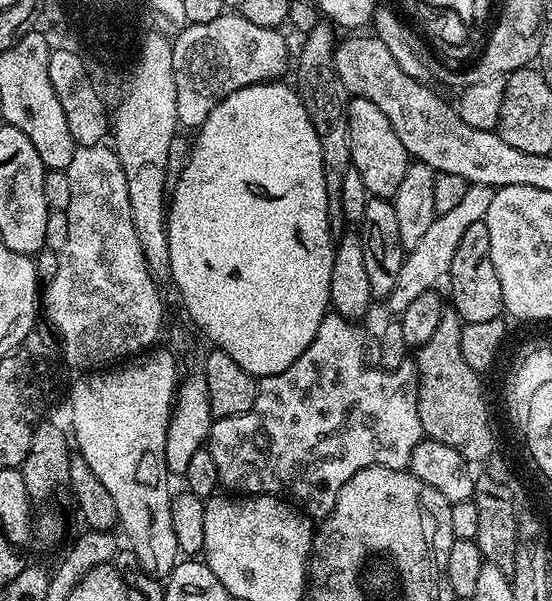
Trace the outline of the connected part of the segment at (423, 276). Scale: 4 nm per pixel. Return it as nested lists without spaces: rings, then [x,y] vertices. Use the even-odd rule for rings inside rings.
[[[470,184],[463,199],[451,211],[439,214],[431,223],[423,239],[419,239],[419,247],[406,252],[405,262],[399,271],[399,279],[395,291],[387,298],[387,305],[394,315],[400,315],[419,295],[429,290],[436,290],[448,278],[451,259],[455,259],[455,247],[459,247],[459,239],[463,239],[463,231],[471,227],[471,223],[484,221],[487,207],[491,207],[494,190],[488,185]]]

